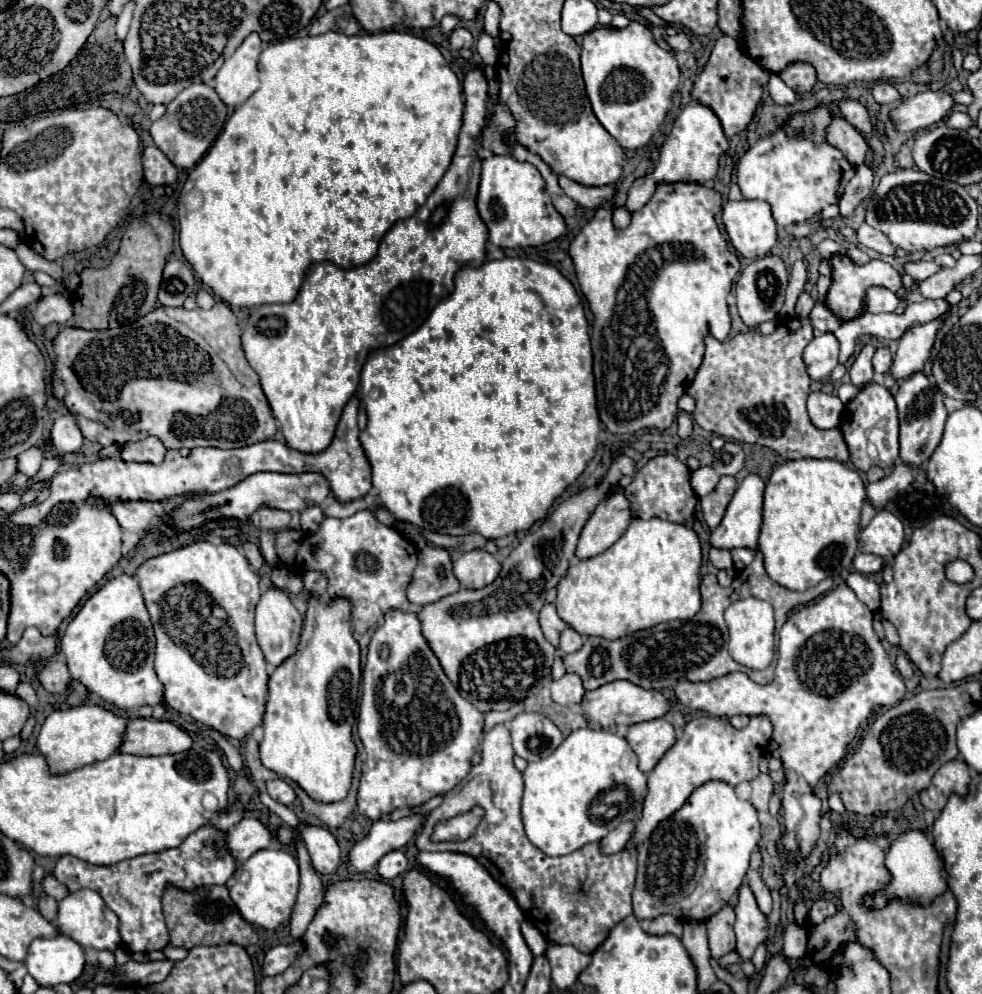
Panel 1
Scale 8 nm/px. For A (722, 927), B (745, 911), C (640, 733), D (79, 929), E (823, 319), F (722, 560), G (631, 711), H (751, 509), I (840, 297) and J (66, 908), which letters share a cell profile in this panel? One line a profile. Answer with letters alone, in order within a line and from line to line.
A
B
C
D J
E
F
G
H
I

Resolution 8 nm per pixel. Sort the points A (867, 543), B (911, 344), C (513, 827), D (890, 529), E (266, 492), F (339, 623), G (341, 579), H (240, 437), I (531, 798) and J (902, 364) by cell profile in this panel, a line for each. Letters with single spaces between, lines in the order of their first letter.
A D
B J
C
E
F
G
H
I

